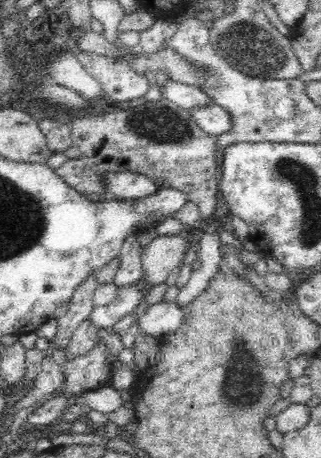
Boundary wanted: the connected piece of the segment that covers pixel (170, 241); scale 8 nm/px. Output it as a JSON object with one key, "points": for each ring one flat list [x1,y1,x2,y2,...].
{"points":[[155,236,155,238,145,244,143,247,143,253,141,254,141,263,143,268,144,284,150,288,158,286,158,284,166,281,168,274,182,265,182,258,184,254,188,252,190,244,188,244,188,238,182,238,182,236]]}

